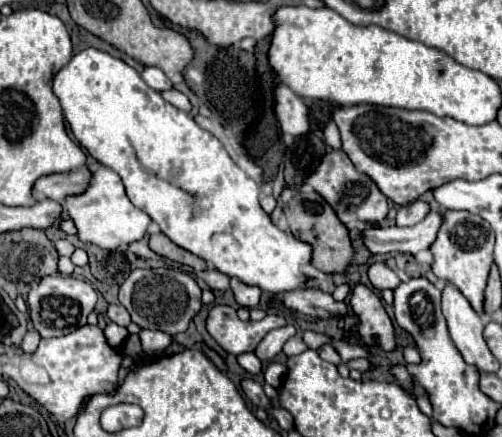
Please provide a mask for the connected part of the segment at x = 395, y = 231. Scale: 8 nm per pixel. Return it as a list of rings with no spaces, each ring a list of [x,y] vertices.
[[[432,208],[428,216],[410,228],[374,228],[368,226],[362,230],[362,242],[372,254],[388,254],[388,252],[400,252],[410,254],[414,259],[422,259],[422,267],[429,270],[424,273],[433,284],[438,282],[431,270],[432,255],[429,252],[430,244],[436,238],[436,232],[440,228],[440,210]]]

